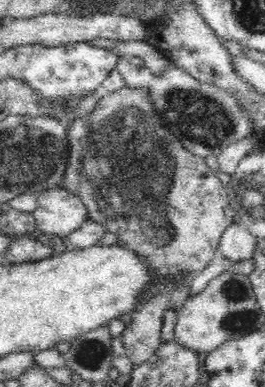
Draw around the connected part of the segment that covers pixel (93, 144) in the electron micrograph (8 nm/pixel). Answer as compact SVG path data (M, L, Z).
M125 86L120 92L106 92L99 108L89 118L69 124L67 132L71 148L62 187L77 193L85 201L90 218L101 221L109 233L116 234L118 244L149 257L149 263L159 277L159 282L155 282L143 296L135 314L131 314L131 321L127 322L121 335L122 345L135 366L147 362L160 347L163 311L168 308L170 294L175 290L174 282L177 281L179 286L181 281L185 282L182 278L172 280L172 276L180 277L185 273L186 277L189 271L193 278L207 268L219 248L223 232L233 223L234 215L226 186L219 181L216 171L205 163L203 157L185 150L166 130L154 114L151 101L147 91L133 91Z

